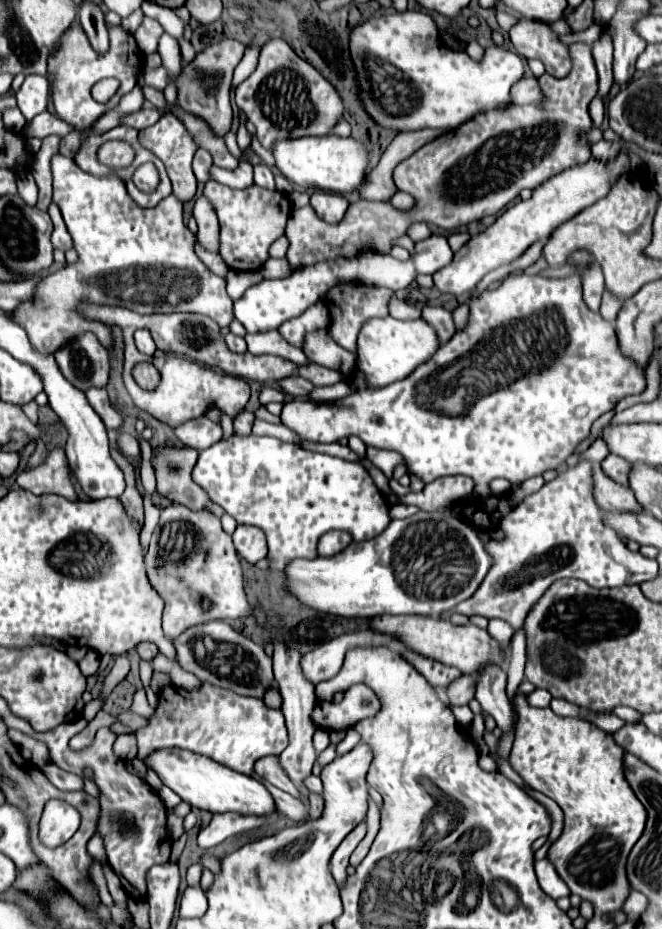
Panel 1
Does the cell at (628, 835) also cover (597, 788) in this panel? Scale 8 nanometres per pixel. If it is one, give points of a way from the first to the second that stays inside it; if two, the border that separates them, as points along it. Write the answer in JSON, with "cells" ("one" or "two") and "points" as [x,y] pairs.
{"cells":"one","points":[[630,835],[637,826],[629,810]]}

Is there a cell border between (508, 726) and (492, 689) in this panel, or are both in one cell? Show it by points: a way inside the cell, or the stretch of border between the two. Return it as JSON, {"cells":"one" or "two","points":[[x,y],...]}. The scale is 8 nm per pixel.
{"cells":"one","points":[[503,707]]}

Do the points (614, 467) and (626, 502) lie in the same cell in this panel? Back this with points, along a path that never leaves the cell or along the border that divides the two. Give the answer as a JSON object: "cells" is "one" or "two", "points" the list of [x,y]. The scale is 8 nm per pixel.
{"cells":"two","points":[[600,464],[602,470],[606,473],[606,476],[609,476],[612,480],[614,480],[614,482],[619,482],[620,484],[627,485]]}

